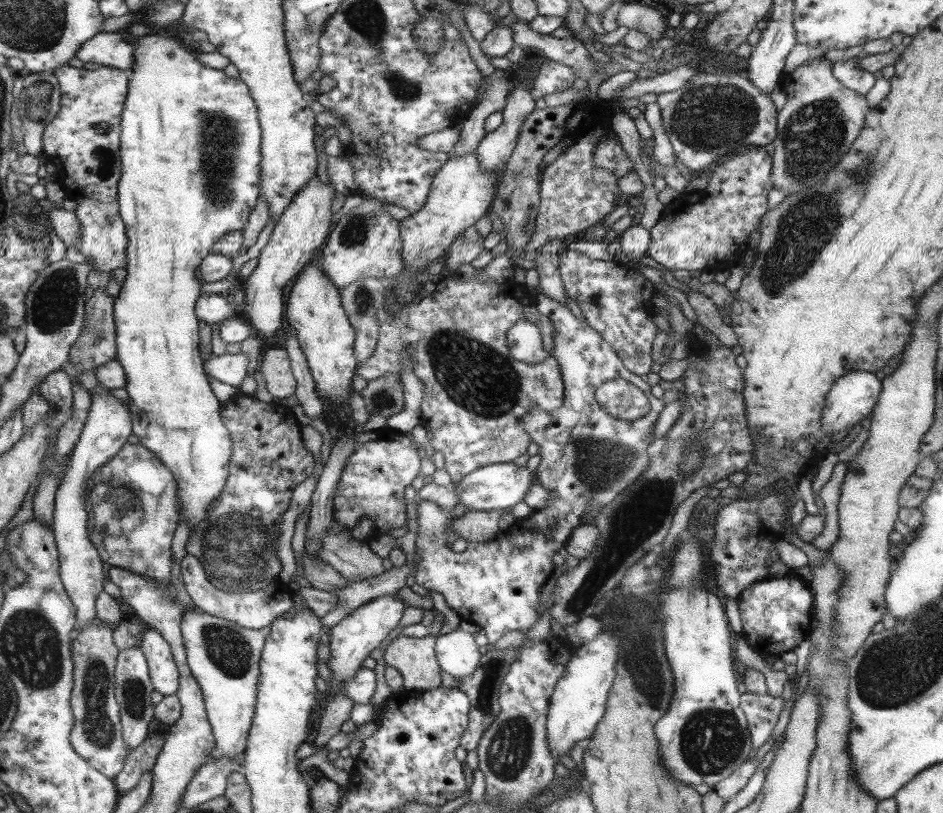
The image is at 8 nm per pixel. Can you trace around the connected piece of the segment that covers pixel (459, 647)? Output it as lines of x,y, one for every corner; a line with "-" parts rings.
455,629
438,636
435,644
438,664
455,679
472,675
480,666
482,654
473,634

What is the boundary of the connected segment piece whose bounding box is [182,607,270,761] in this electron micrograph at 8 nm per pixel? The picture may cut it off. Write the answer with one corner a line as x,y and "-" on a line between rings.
198,607
185,609
185,612
184,619
182,619
182,636
185,638
185,648
188,650
190,670
204,694
209,724
212,726
213,736
216,738
216,754
218,757
227,757
230,761
236,761
245,752
251,730
257,704
259,664
266,637
270,635
270,625
260,630
252,630
223,618
212,616

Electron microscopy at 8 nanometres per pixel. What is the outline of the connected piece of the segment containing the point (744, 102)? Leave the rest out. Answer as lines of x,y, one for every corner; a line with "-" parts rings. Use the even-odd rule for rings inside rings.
696,71
694,77
686,85
674,92
658,95
664,132
675,150
678,160
689,168
694,175
702,175
712,162
720,156
742,154
742,150
750,150
750,146
765,146
774,142
776,136
776,108
768,93
762,93
754,83
748,80
742,72
722,71
710,74

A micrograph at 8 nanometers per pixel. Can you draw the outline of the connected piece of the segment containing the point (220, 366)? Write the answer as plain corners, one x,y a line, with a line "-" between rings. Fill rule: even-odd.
242,352
238,355
230,355
227,353
222,356
213,356
205,361
205,372
209,373
214,380
231,384
237,388
236,394
243,394
240,390
242,382
248,375
248,357

